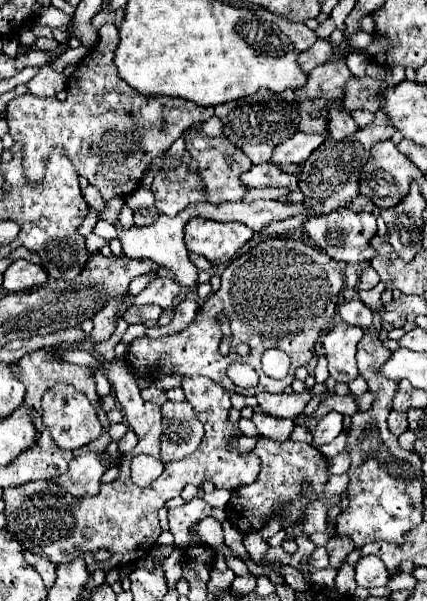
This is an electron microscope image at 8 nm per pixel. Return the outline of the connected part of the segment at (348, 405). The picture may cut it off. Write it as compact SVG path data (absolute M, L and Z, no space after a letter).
M334 394L334 396L330 396L330 398L324 398L324 400L320 402L320 406L318 406L310 416L312 416L312 418L322 418L322 416L326 416L326 414L332 412L332 410L334 410L334 412L340 412L342 416L352 416L354 412L358 412L352 394L348 394L348 396L338 396L338 394Z

